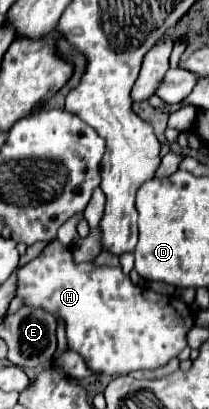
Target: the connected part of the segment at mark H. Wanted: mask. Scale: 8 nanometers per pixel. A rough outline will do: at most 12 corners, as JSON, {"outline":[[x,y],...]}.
{"outline":[[58,238],[16,298],[64,322],[92,372],[166,366],[192,310]]}

